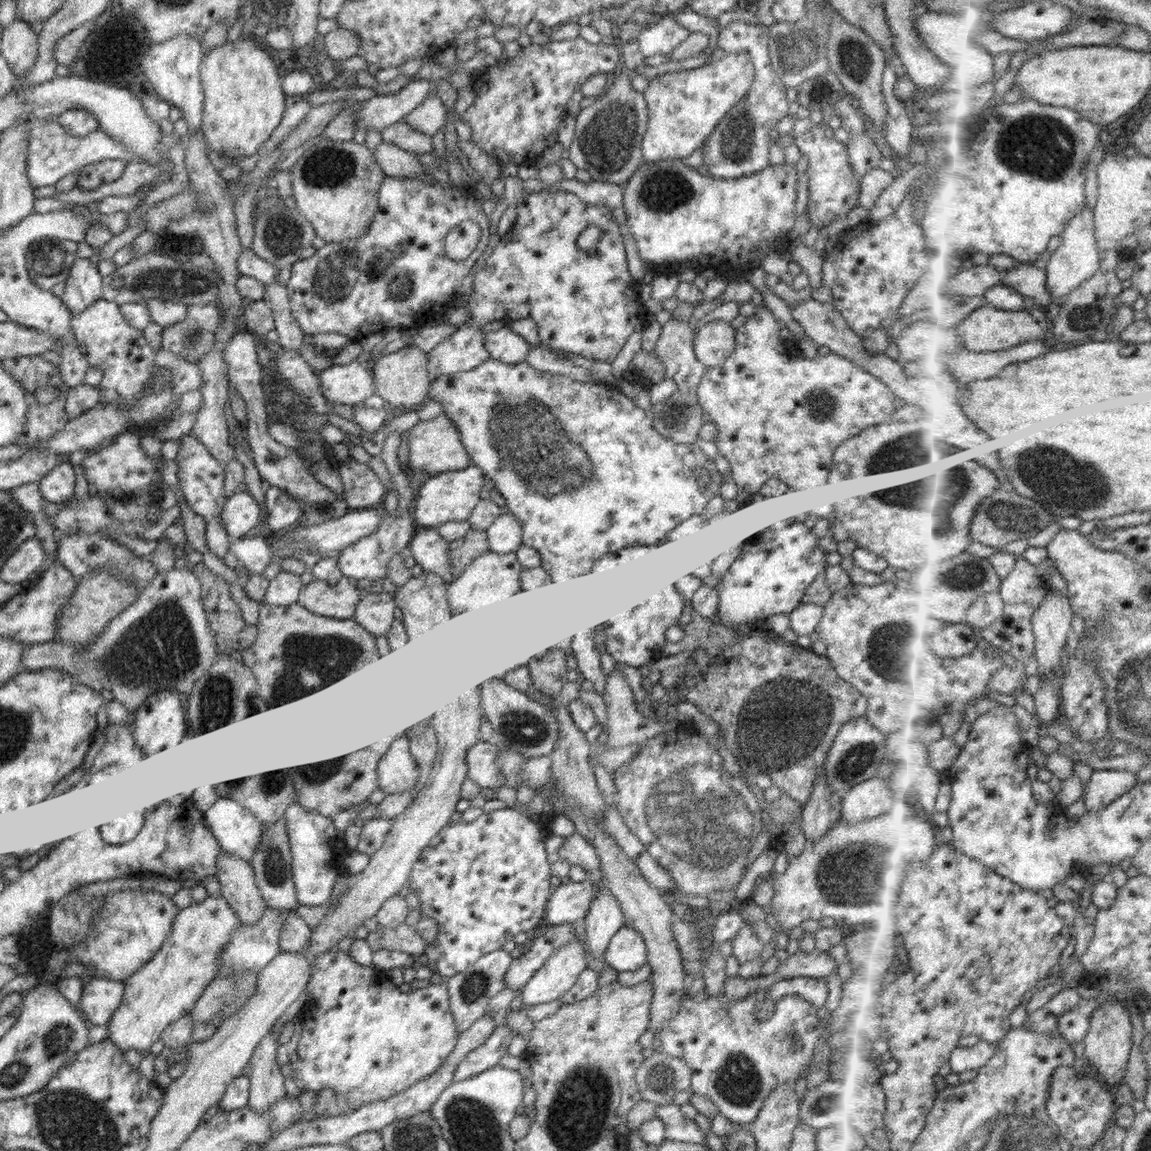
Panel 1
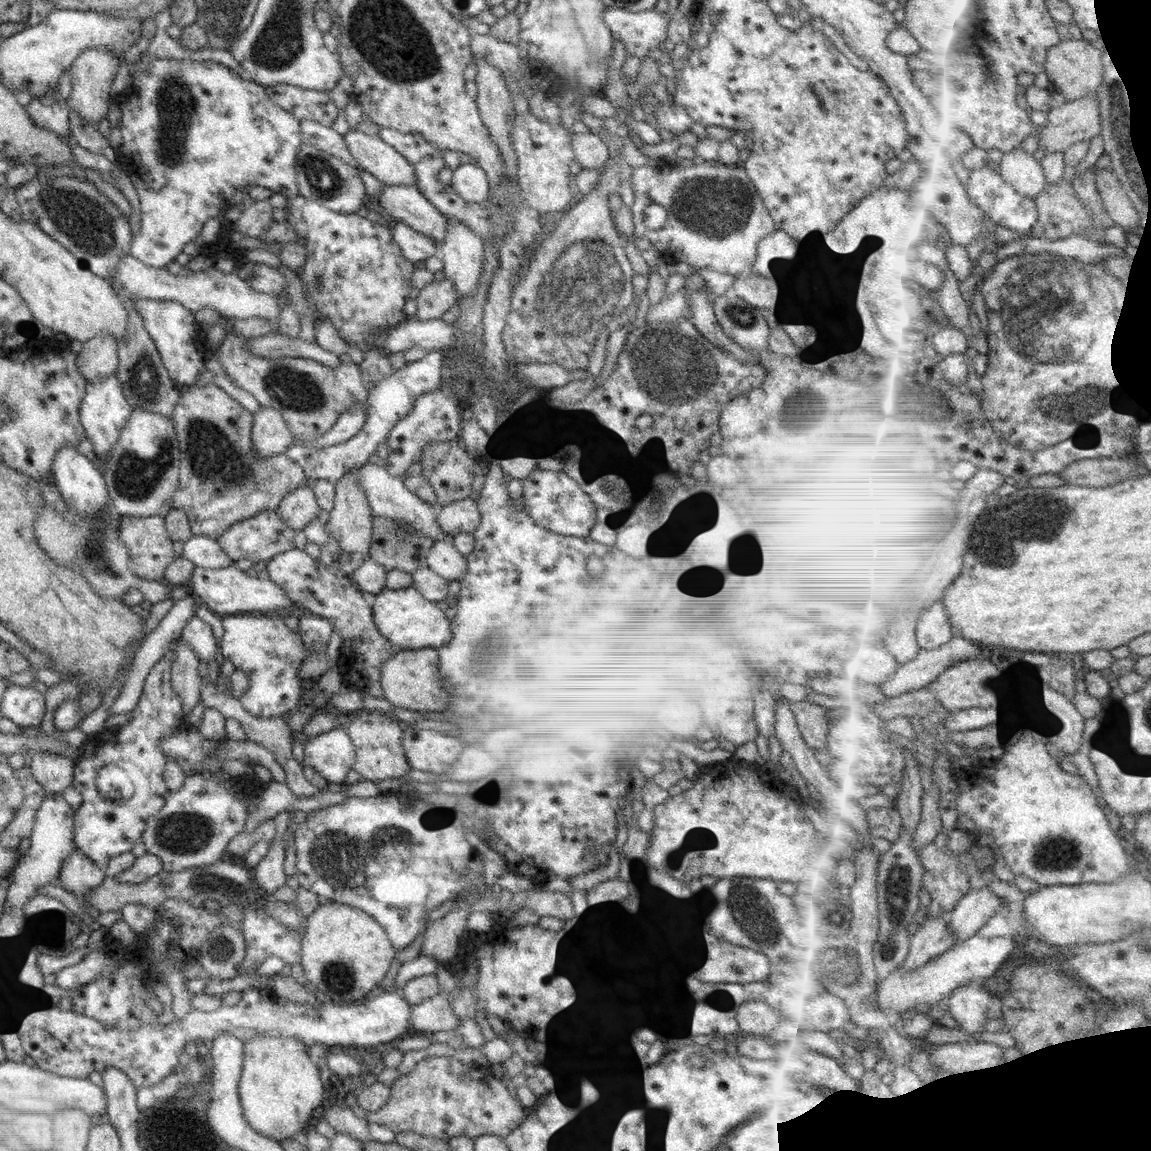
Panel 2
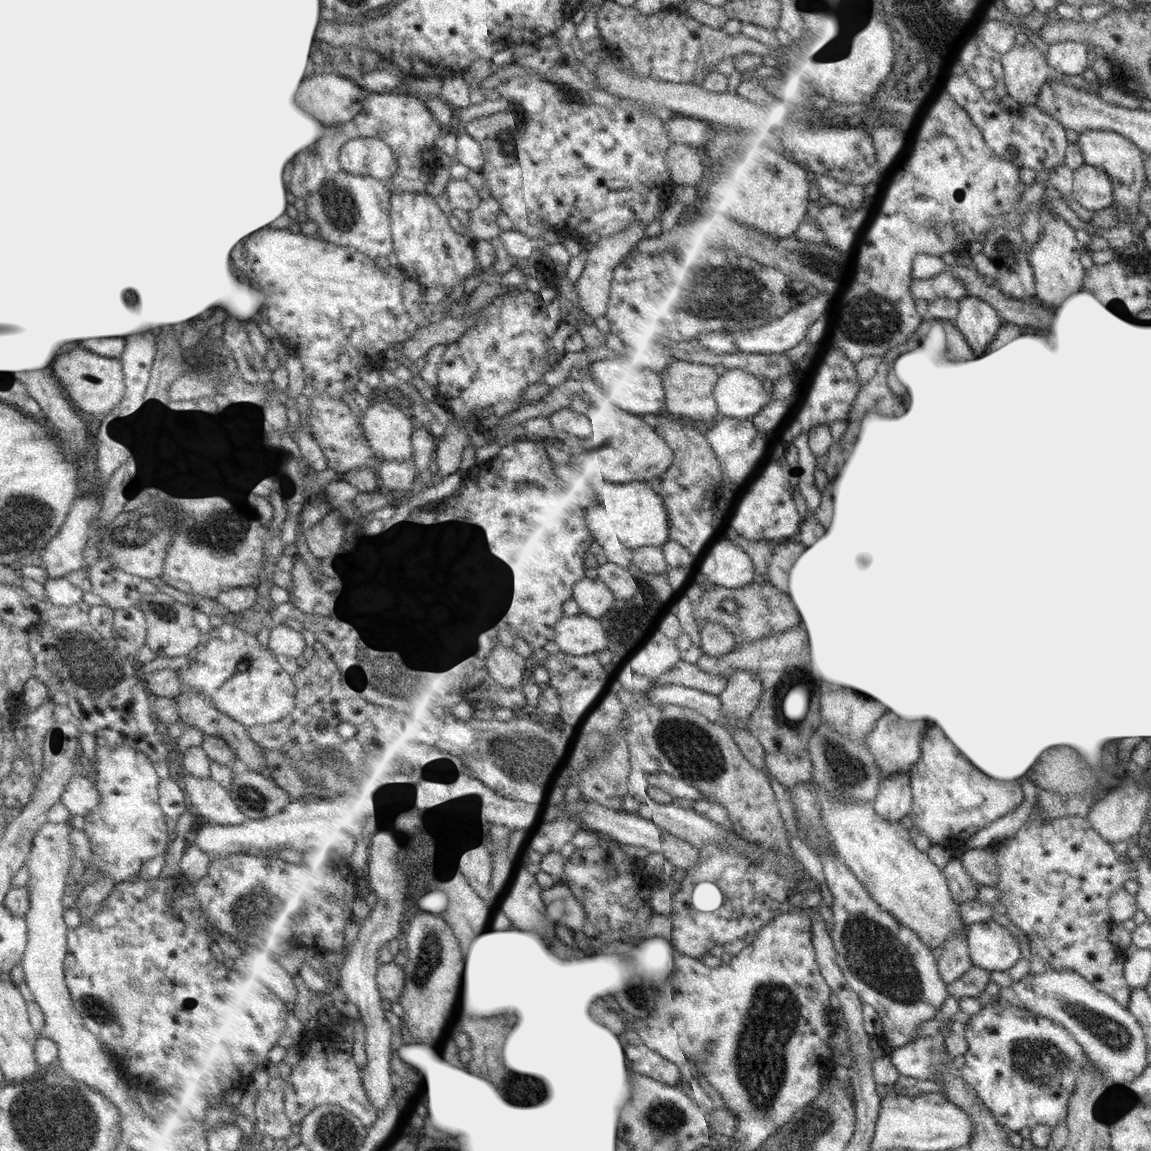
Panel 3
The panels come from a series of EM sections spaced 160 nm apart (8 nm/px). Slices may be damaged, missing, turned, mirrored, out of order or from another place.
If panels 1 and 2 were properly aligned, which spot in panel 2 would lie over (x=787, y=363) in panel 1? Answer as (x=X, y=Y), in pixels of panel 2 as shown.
(x=755, y=690)

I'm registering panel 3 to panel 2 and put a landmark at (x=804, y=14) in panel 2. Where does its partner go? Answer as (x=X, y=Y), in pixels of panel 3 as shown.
(x=142, y=1090)

